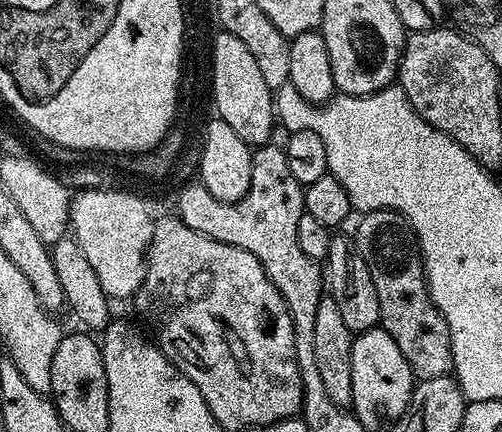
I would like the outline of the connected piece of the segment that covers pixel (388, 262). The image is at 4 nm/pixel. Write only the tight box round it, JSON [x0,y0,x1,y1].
[355,209,453,381]

